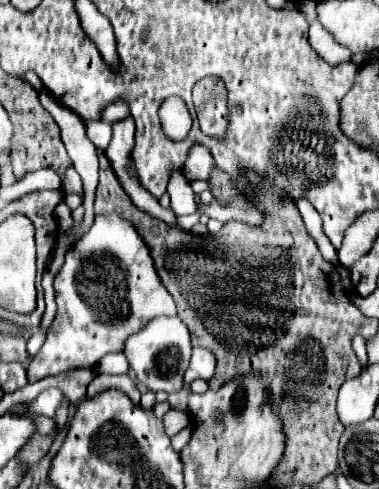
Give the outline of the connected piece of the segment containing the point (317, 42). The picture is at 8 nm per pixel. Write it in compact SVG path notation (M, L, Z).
M311 19L311 29L309 29L309 43L311 47L327 61L327 63L343 63L351 59L351 51L347 47L341 47L315 19Z

